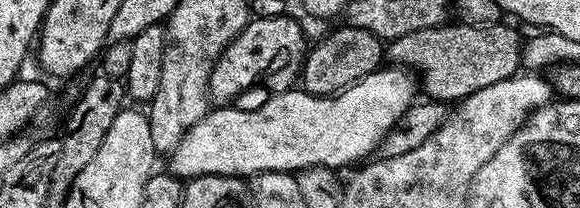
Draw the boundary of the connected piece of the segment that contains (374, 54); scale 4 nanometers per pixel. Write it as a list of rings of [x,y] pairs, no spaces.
[[[340,26],[329,32],[317,45],[310,47],[305,53],[304,61],[299,69],[300,87],[312,96],[333,96],[358,84],[369,72],[376,72],[383,64],[383,41],[371,30],[359,30],[348,26]]]

